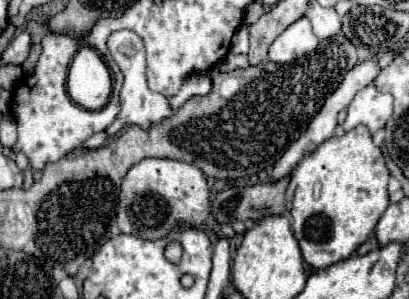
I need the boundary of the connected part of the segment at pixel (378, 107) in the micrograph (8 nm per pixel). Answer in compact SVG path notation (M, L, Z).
M368 85L356 93L348 105L346 121L342 123L344 131L350 131L358 125L366 125L372 135L376 135L392 115L392 97L380 93L374 85Z

